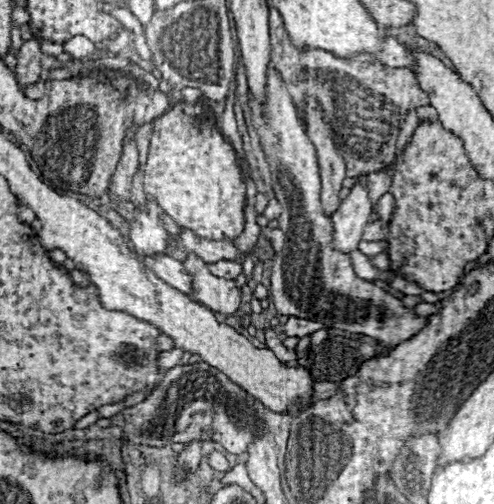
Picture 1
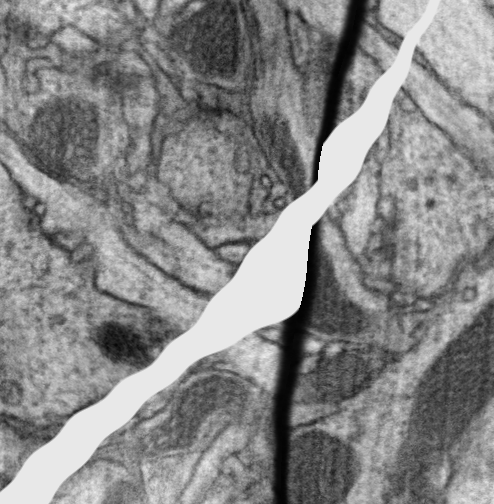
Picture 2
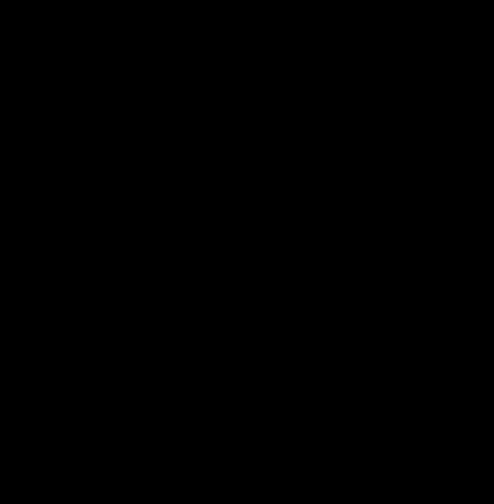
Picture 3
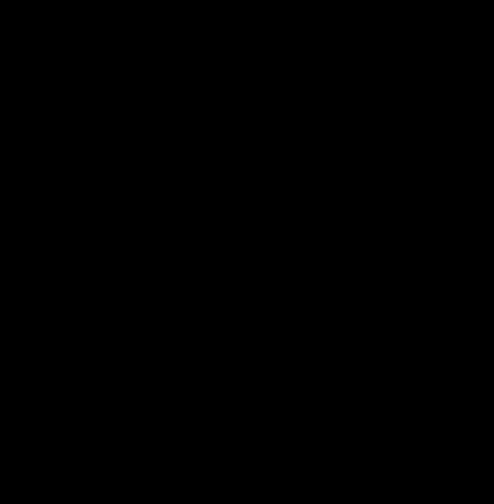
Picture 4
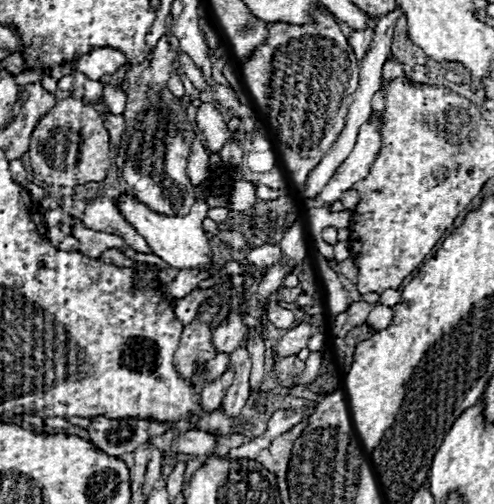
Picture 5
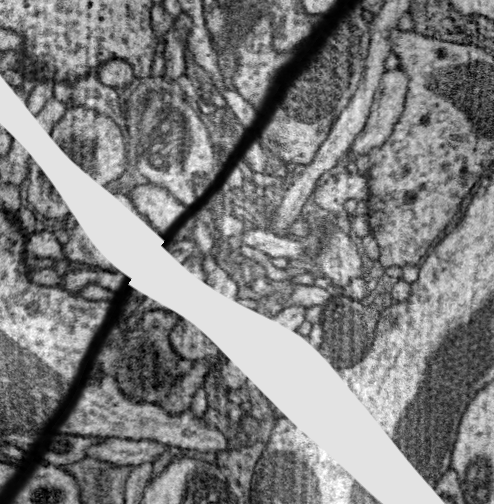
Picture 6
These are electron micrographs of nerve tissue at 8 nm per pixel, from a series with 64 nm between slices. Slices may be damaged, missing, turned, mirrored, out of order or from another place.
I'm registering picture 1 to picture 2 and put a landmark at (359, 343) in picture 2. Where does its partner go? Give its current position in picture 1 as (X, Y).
(345, 329)

